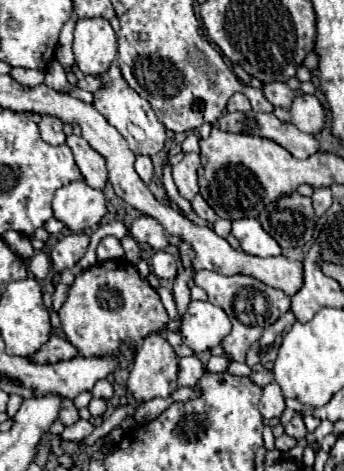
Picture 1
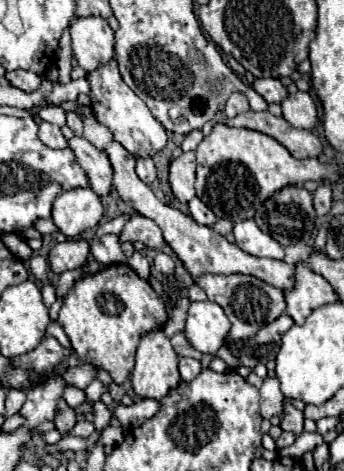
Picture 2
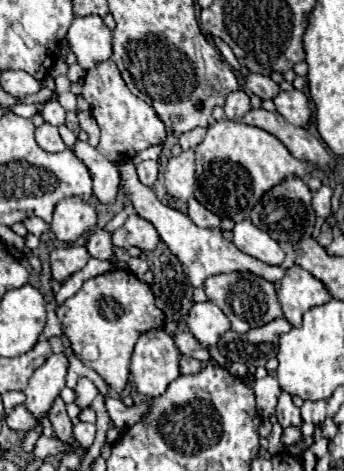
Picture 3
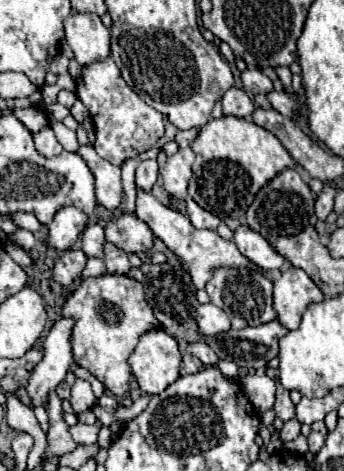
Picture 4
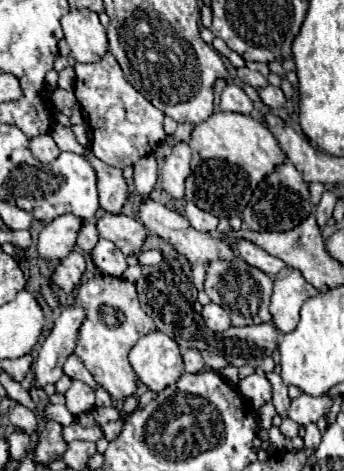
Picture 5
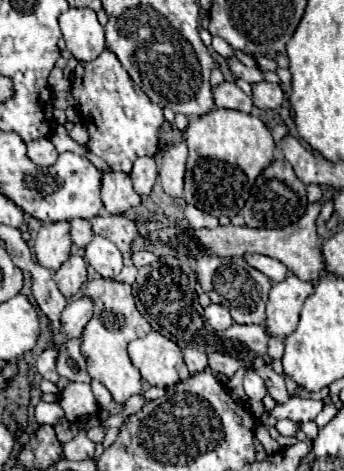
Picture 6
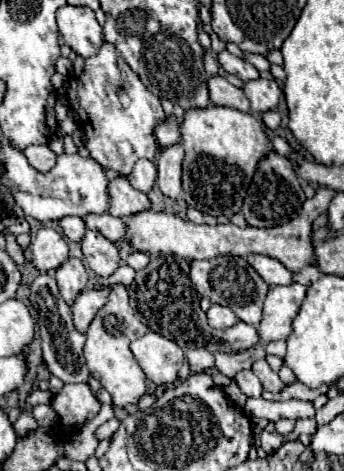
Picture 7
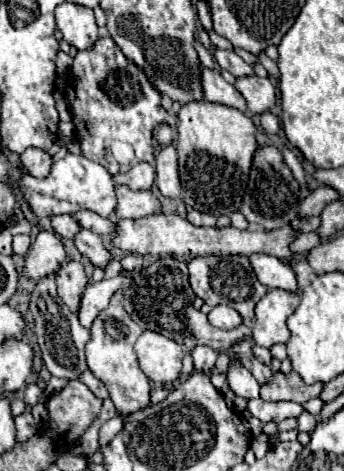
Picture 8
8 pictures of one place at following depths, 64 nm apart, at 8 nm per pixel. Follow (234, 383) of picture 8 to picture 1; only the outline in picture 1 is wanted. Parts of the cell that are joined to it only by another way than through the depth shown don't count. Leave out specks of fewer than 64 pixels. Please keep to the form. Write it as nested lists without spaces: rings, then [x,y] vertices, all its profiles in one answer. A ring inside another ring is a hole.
[[[276,382],[268,384],[264,388],[264,396],[260,400],[260,412],[264,418],[280,418],[282,412],[284,412],[286,404],[284,404],[284,396],[282,396],[282,390]]]

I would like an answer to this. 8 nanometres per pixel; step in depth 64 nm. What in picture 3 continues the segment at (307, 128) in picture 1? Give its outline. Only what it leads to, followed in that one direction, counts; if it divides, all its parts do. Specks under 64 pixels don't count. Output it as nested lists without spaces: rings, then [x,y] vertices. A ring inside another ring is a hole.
[[[290,90],[290,92],[280,92],[274,98],[274,104],[278,108],[278,112],[294,126],[306,126],[310,122],[312,110],[310,110],[310,102],[306,98],[304,92],[300,90]]]

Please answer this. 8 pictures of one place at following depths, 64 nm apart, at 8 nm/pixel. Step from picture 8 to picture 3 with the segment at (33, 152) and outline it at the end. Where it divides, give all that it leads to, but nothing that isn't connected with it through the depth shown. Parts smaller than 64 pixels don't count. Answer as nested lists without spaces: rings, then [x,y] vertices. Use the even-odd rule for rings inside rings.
[[[44,122],[42,126],[36,128],[36,142],[46,150],[46,152],[62,152],[68,146],[64,144],[64,140],[58,134],[58,128]]]

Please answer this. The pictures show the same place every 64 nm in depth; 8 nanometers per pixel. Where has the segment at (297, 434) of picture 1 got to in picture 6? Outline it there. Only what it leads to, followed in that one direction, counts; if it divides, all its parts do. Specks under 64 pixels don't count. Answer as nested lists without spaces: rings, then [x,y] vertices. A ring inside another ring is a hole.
[[[262,364],[262,368],[258,368],[256,372],[258,372],[258,376],[266,382],[268,394],[276,400],[276,404],[284,404],[284,402],[290,398],[288,392],[286,392],[286,386],[284,386],[284,376],[276,374],[276,372],[274,372],[270,366],[266,366],[266,364]]]

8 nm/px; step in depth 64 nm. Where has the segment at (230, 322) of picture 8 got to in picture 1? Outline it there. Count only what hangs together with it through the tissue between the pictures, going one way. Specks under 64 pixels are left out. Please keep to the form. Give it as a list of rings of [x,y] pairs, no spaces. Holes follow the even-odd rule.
[[[192,300],[182,316],[182,340],[194,352],[218,346],[230,332],[230,320],[222,308],[210,302]]]

